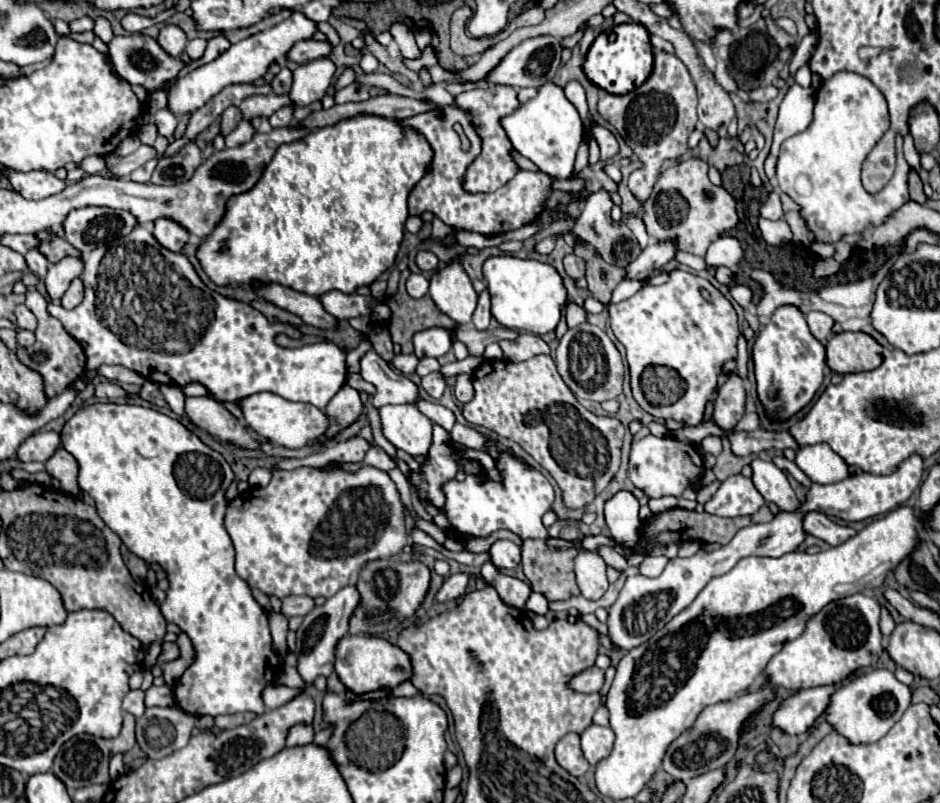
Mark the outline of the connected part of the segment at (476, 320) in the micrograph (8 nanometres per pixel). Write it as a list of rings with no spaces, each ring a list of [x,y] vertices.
[[[484,290],[478,294],[478,306],[476,306],[476,312],[472,316],[472,324],[478,328],[478,330],[486,330],[488,324],[490,324],[490,294]]]

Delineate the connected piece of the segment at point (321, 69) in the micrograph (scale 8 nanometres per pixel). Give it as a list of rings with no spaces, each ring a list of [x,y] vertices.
[[[318,58],[298,66],[294,74],[294,84],[290,90],[290,98],[298,106],[308,106],[314,100],[322,100],[328,86],[332,84],[332,76],[336,66],[330,58]]]

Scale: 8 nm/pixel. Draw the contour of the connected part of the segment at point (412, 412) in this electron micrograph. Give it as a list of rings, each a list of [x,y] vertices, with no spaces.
[[[386,404],[380,408],[382,432],[410,456],[426,456],[432,444],[432,420],[414,404]]]

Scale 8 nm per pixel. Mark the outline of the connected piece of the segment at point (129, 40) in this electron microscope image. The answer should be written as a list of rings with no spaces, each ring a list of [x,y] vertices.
[[[128,34],[128,36],[114,36],[112,42],[108,44],[110,48],[110,56],[112,62],[116,66],[116,72],[130,82],[132,86],[144,86],[146,92],[156,92],[158,88],[162,88],[168,80],[176,78],[176,74],[184,68],[184,62],[180,58],[172,58],[168,56],[160,44],[150,38],[150,36],[142,36],[142,34]]]

